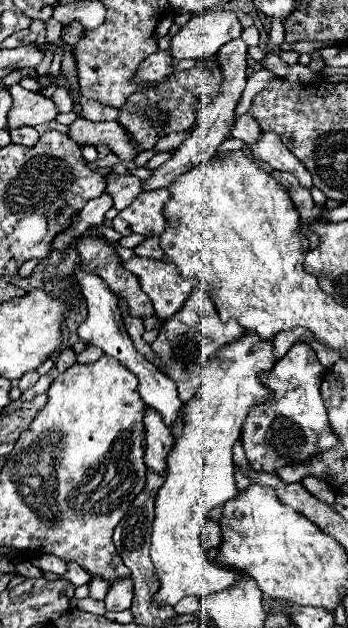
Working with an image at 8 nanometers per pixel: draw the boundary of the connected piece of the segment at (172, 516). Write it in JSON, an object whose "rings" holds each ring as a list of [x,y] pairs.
{"rings":[[[248,331],[204,363],[200,371],[200,389],[192,401],[184,405],[184,429],[168,455],[168,475],[154,503],[156,519],[152,523],[150,557],[160,577],[156,601],[162,605],[176,605],[186,595],[202,599],[204,595],[234,585],[240,577],[240,573],[206,559],[200,533],[210,511],[238,493],[234,483],[232,445],[242,433],[250,407],[268,399],[268,389],[260,381],[260,373],[270,371],[274,363],[272,343],[260,341]]]}

